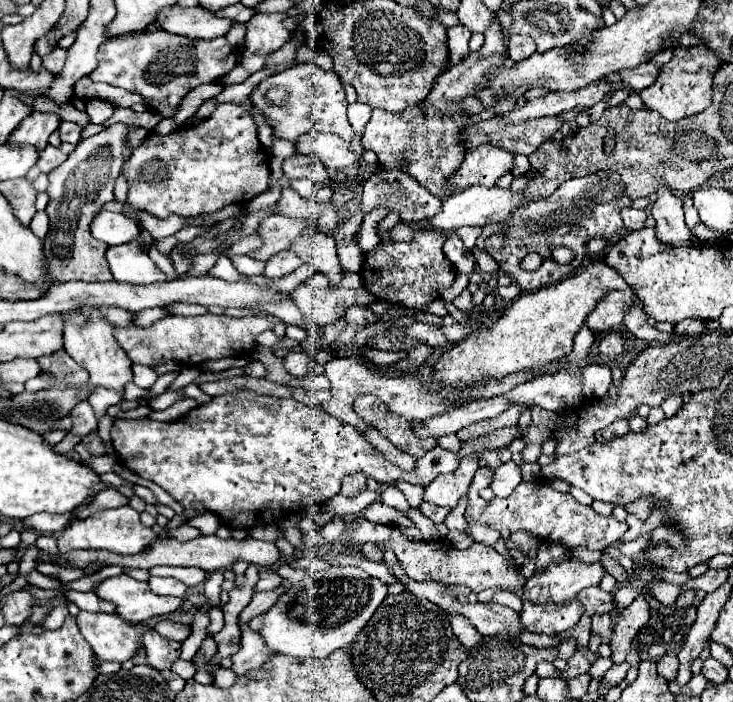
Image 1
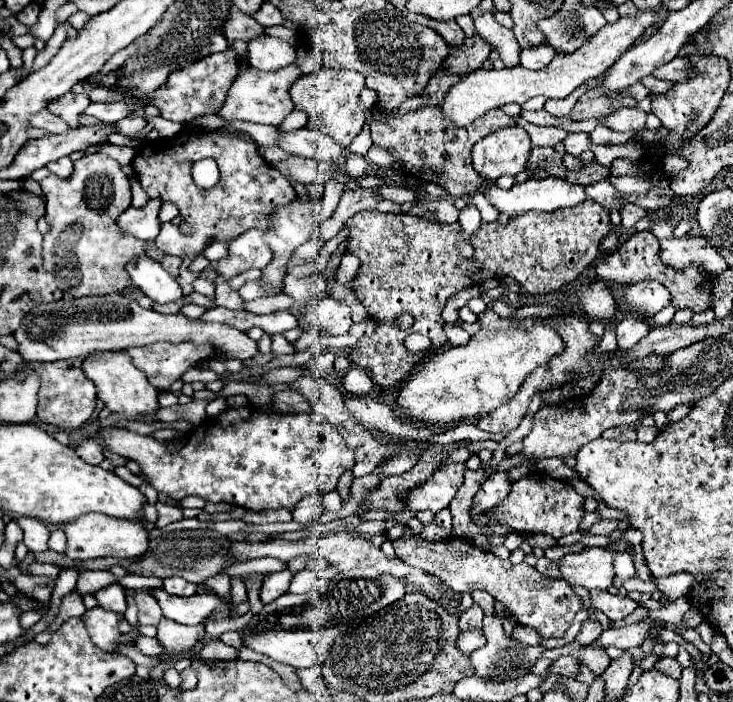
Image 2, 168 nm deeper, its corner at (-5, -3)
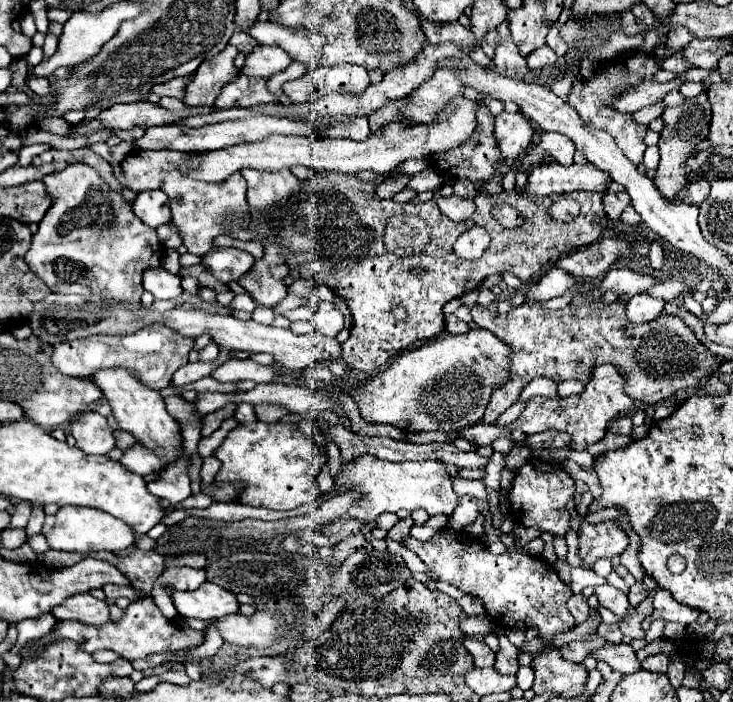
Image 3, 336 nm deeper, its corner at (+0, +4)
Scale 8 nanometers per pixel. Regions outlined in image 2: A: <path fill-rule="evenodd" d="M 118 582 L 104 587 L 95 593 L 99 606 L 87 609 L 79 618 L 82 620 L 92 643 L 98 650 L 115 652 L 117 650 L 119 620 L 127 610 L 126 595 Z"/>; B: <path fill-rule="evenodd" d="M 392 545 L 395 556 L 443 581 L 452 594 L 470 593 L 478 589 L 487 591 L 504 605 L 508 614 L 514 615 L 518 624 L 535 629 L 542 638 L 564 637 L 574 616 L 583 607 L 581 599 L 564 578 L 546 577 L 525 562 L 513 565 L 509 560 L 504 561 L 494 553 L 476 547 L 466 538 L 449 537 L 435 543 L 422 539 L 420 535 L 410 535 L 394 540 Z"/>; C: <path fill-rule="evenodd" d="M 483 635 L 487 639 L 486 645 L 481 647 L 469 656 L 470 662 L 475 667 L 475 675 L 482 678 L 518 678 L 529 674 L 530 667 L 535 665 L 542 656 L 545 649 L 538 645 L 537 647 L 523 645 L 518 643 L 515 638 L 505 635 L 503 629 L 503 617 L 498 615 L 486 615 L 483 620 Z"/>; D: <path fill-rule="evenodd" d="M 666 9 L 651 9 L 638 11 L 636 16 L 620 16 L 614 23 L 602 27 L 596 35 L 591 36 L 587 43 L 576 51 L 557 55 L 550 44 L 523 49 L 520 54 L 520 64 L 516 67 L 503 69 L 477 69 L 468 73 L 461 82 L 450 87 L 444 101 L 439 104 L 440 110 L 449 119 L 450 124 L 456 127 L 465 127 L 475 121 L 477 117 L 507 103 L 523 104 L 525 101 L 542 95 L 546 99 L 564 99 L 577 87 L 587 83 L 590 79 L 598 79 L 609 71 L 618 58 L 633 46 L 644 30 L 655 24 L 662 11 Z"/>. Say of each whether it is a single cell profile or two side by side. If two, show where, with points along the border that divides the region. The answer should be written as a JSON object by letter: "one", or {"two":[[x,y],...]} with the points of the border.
{"A":{"two":[[98,606],[110,611],[121,616]]},"B":"one","C":"one","D":{"two":[[556,54],[541,68],[530,69],[518,64]]}}

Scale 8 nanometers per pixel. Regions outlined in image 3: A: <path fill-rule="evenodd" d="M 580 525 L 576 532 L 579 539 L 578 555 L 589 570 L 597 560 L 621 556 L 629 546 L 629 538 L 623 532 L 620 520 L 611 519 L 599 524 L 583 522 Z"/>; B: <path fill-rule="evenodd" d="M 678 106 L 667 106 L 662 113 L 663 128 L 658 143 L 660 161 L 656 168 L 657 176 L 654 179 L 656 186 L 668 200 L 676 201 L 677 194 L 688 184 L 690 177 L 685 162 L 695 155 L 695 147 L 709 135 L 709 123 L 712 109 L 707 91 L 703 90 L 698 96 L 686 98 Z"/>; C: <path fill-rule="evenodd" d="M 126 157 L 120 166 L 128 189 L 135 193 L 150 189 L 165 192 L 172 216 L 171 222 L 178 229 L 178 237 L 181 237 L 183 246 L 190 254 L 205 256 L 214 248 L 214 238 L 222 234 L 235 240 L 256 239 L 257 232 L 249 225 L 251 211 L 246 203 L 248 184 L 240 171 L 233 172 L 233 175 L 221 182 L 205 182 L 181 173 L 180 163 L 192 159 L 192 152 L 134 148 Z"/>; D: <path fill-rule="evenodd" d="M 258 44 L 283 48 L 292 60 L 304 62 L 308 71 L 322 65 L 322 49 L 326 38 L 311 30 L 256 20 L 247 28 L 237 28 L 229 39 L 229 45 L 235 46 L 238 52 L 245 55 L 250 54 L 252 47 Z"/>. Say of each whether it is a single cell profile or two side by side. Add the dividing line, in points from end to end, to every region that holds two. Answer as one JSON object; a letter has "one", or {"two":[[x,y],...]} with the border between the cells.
{"A":"one","B":"one","C":"one","D":{"two":[[238,28],[248,33],[258,43]]}}

